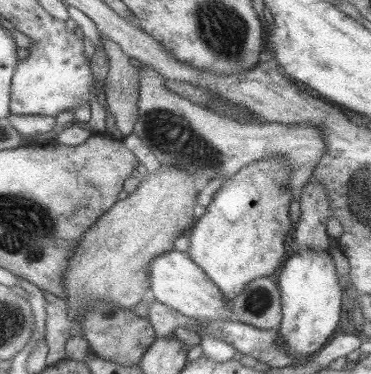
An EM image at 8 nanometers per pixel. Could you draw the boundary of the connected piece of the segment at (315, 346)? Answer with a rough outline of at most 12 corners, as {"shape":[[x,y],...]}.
{"shape":[[301,248],[280,272],[282,343],[317,353],[341,321],[327,250]]}

